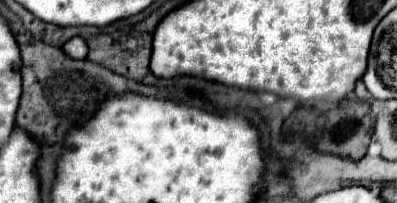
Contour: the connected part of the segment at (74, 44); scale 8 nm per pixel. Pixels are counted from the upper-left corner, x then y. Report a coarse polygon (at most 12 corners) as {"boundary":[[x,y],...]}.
{"boundary":[[78,36],[64,44],[64,54],[68,58],[86,58],[84,40]]}

